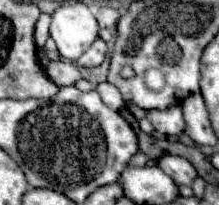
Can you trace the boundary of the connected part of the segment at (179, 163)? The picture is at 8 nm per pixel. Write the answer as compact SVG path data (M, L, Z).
M163 155L161 161L159 161L159 167L161 167L177 185L187 185L187 187L191 187L193 181L197 179L195 167L193 167L187 159L177 157L177 155Z

